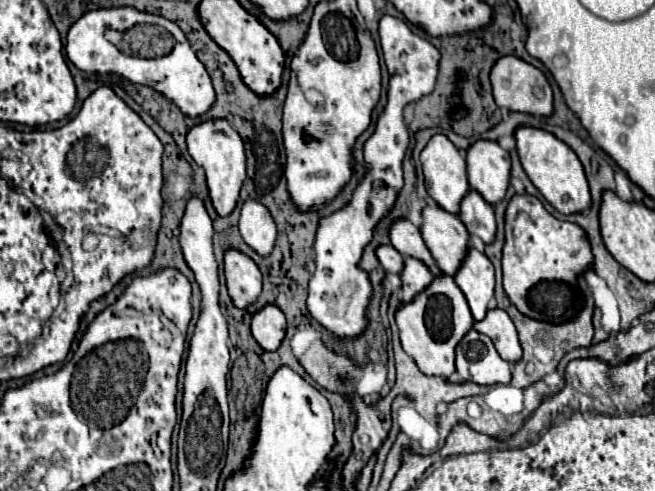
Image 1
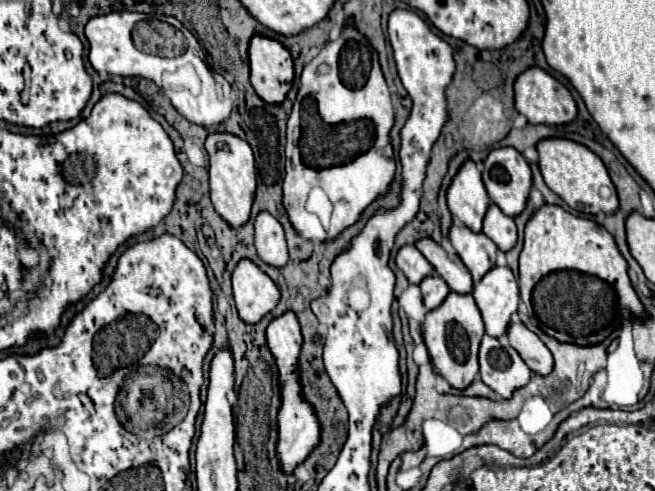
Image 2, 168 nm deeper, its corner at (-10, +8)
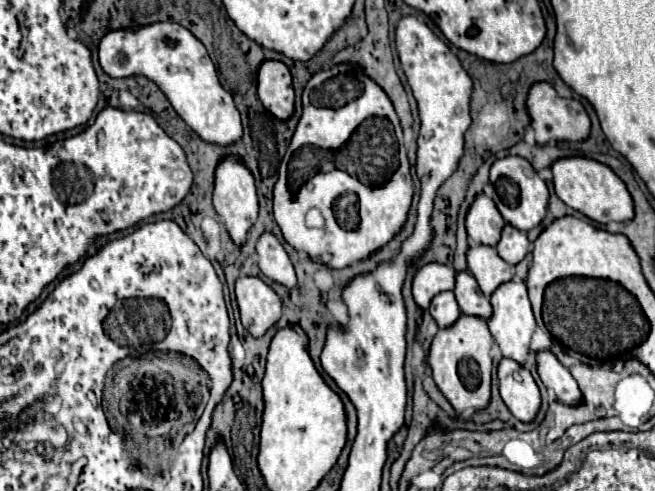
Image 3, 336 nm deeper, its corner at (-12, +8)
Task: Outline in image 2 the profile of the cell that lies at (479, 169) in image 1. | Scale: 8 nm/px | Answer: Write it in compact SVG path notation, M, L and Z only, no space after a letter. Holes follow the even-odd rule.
M502 147L502 149L492 149L488 157L484 159L484 171L482 179L486 185L486 191L492 199L494 205L502 209L508 217L516 217L526 209L530 191L532 191L532 171L528 161L514 149L514 147Z

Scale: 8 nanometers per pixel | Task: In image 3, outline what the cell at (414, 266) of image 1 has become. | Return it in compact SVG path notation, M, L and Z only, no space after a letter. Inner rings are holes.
M442 291L430 303L430 315L438 323L438 327L450 327L460 317L460 307L452 291Z

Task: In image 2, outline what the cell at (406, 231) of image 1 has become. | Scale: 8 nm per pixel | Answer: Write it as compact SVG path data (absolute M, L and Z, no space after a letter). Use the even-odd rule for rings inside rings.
M422 239L416 243L416 247L434 265L436 273L448 283L448 287L454 293L460 293L460 295L472 293L472 275L470 271L466 271L466 265L458 255L448 255L432 239Z

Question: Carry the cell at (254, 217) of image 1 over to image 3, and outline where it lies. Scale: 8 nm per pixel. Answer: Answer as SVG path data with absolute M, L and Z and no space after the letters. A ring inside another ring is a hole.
M272 233L260 235L260 239L256 243L256 253L260 257L258 267L262 269L262 273L266 277L286 285L288 289L296 287L296 275L294 275L290 257L288 257L286 249L282 247L282 243Z

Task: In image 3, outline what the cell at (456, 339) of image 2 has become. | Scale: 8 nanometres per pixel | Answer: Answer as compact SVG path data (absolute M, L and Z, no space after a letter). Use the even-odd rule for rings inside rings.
M460 315L454 325L438 329L432 339L428 363L432 367L432 377L444 397L452 403L456 413L462 413L466 407L484 409L490 399L490 375L492 375L492 359L490 359L492 335L486 327L486 321L476 315Z

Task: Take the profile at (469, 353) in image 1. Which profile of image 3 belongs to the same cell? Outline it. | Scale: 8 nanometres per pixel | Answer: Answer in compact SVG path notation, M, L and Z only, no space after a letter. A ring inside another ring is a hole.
M514 359L498 361L498 389L506 407L520 421L532 421L540 407L540 391L530 369Z

